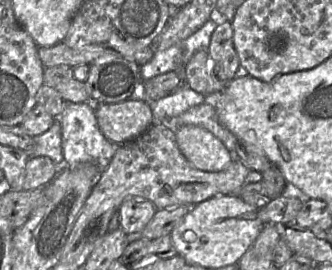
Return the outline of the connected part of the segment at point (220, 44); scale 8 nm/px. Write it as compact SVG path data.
M231 21L217 24L207 49L208 94L220 93L237 76L248 75L240 65L233 45Z

